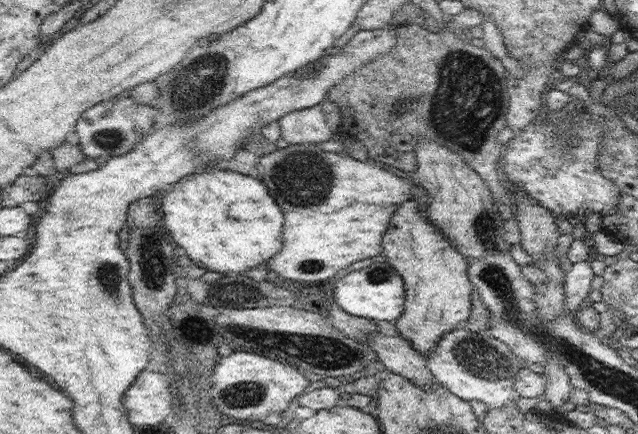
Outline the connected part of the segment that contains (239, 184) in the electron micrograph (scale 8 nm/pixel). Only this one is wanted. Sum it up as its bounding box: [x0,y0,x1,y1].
[163,166,285,274]

